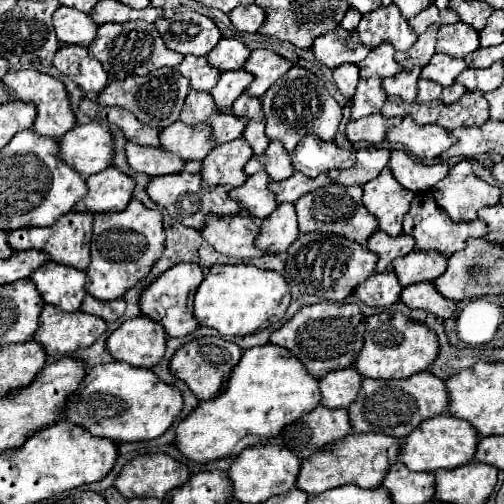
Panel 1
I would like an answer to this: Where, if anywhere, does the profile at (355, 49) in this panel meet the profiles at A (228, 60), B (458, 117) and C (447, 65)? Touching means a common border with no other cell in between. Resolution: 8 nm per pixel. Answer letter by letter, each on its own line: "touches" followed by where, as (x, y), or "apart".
A: apart
B: apart
C: apart

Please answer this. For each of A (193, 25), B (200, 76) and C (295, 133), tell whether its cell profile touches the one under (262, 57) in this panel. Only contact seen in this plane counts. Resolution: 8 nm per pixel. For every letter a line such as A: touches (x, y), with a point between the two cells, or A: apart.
A: apart
B: apart
C: touches (275, 81)

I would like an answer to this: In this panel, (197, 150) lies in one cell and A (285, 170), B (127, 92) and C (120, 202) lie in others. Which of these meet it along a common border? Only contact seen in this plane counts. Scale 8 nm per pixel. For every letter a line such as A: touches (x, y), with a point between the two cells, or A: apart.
A: apart
B: touches (169, 125)
C: apart

